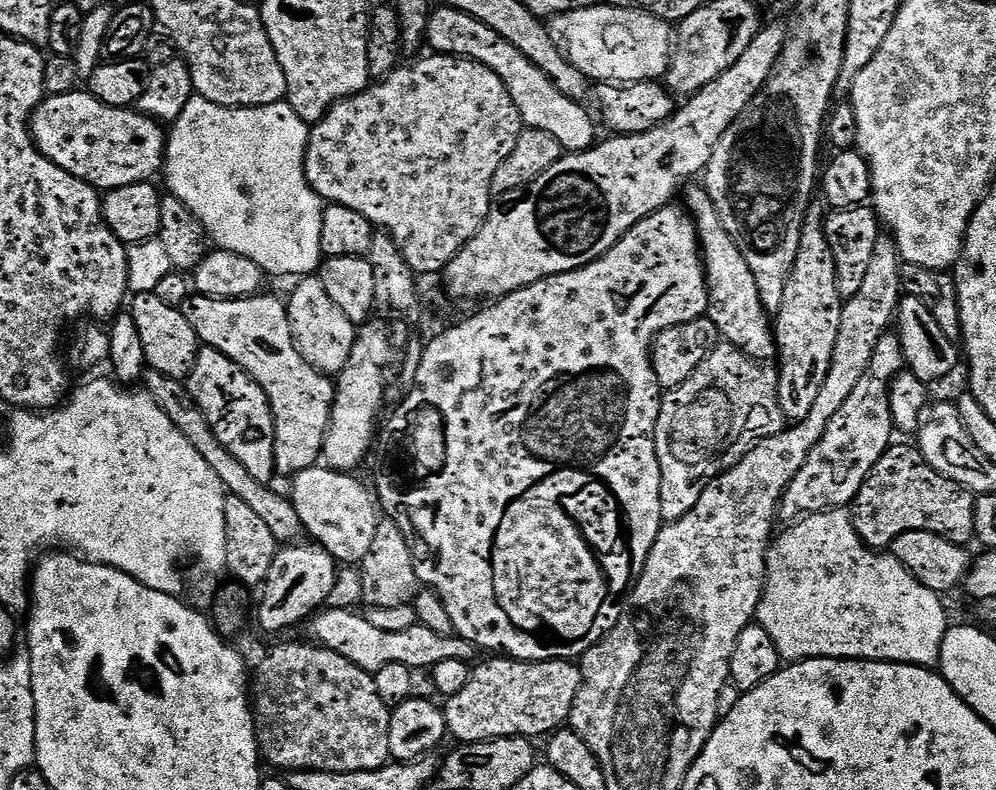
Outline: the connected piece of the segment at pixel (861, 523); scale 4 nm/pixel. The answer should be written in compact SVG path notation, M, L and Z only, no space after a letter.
M896 442L878 458L874 470L870 470L862 482L850 511L860 537L869 548L891 549L894 538L898 538L898 534L910 534L910 530L926 530L968 546L976 535L976 501L977 497L967 488L938 474L938 470L926 462L919 447Z

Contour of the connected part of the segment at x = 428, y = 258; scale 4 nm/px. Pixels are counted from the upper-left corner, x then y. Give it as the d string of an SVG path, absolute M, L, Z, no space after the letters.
M428 54L425 60L417 62L413 68L397 66L385 80L369 83L363 92L357 96L347 96L345 100L333 106L317 124L311 125L308 133L308 149L304 159L306 178L320 199L328 204L341 204L350 210L358 210L377 229L389 232L402 250L402 258L412 267L413 272L443 273L448 264L465 246L478 234L482 222L486 222L488 212L494 203L492 183L498 166L502 166L502 158L514 150L522 131L522 121L518 114L518 106L514 106L514 98L510 98L508 88L502 78L480 60L472 60L468 56L446 56L443 54Z

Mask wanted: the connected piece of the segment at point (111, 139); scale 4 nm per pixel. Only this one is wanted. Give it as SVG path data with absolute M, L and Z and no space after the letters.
M77 90L70 94L57 96L45 95L43 102L32 111L32 141L36 149L54 166L74 174L82 182L91 184L97 190L111 190L137 184L143 180L151 181L152 176L159 177L164 167L168 150L168 132L161 121L148 116L135 107L115 108L106 106L98 98L94 98L87 90Z

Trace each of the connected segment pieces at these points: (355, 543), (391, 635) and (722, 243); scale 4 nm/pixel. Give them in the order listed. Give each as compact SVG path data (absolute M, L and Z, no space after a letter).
M327 466L307 468L291 477L290 499L305 533L341 565L356 566L364 561L366 554L370 554L374 530L378 530L382 512L373 489L354 477Z
M325 607L317 611L311 617L311 639L321 644L323 648L334 650L342 654L342 658L350 658L354 666L375 674L382 670L382 666L401 664L413 670L431 670L438 662L450 662L451 660L471 661L472 655L478 652L475 644L469 640L461 640L459 636L443 636L434 634L434 630L424 627L417 622L410 630L378 630L368 621L367 615L356 612L347 612L344 608Z
M703 186L691 187L683 189L682 204L696 223L696 238L700 241L704 261L704 278L708 281L708 302L712 311L710 319L718 326L721 337L745 352L750 359L757 362L775 361L777 355L774 328L770 323L770 314L762 306L758 282L754 282L754 274L750 274L750 266L746 266L742 250L738 250L734 238L730 238L730 230L726 230L711 192Z

